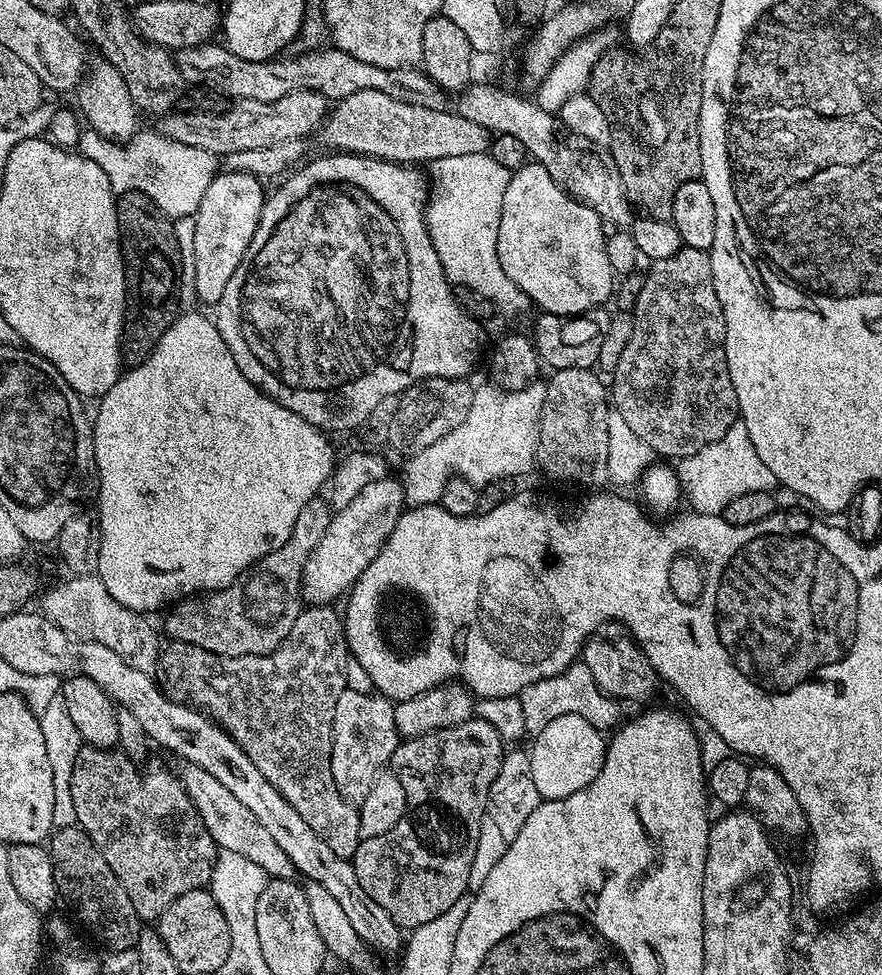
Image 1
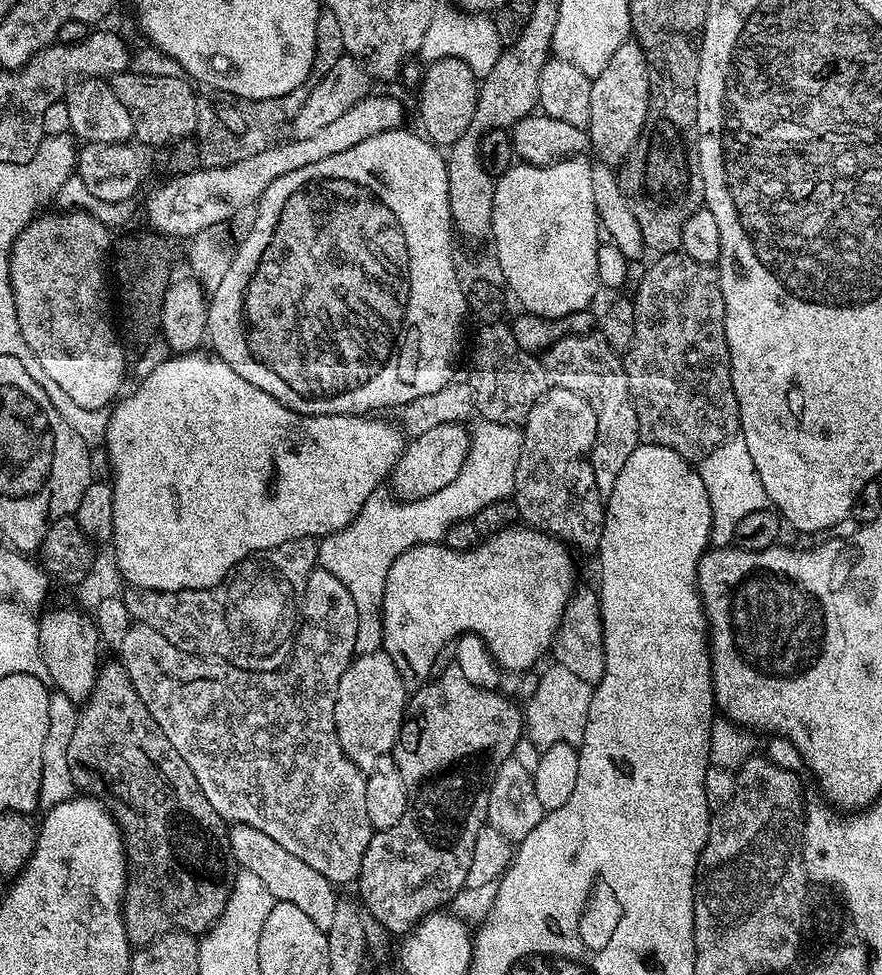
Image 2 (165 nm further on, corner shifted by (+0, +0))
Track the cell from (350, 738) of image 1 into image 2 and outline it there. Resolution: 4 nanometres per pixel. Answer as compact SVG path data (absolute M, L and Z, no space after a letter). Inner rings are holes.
M384 651L359 654L338 682L334 702L334 722L342 750L362 770L370 770L378 758L389 755L404 724L406 705L410 696L394 662Z

